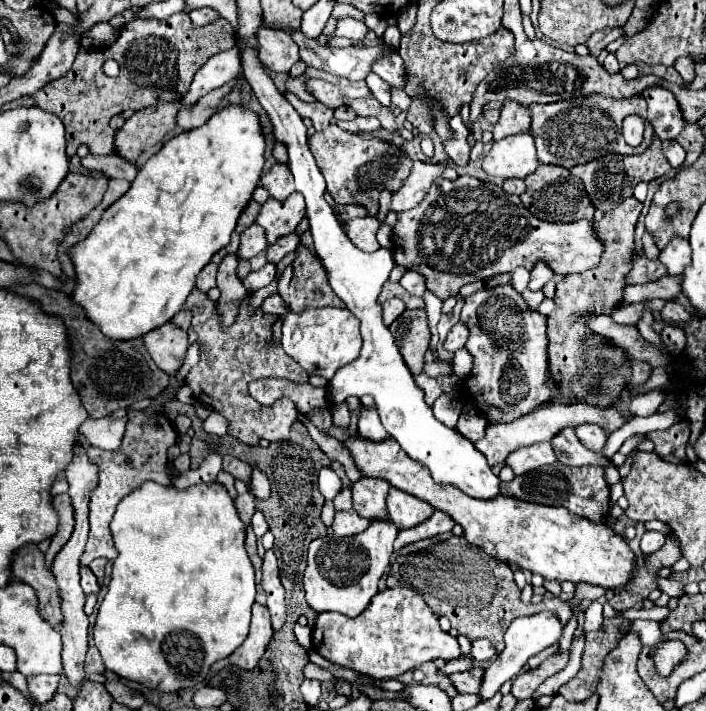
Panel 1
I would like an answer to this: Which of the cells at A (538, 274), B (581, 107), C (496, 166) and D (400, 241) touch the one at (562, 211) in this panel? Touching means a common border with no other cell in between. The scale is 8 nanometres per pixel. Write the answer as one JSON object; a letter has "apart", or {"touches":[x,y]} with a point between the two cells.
{"A":"apart","B":{"touches":[554,164]},"C":{"touches":[533,171]},"D":{"touches":[549,221]}}

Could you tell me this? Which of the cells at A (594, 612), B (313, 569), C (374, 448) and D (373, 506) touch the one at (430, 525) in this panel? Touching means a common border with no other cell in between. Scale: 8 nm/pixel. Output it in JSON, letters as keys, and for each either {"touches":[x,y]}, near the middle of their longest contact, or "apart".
{"A":"apart","B":{"touches":[394,540]},"C":{"touches":[447,514]},"D":"apart"}

